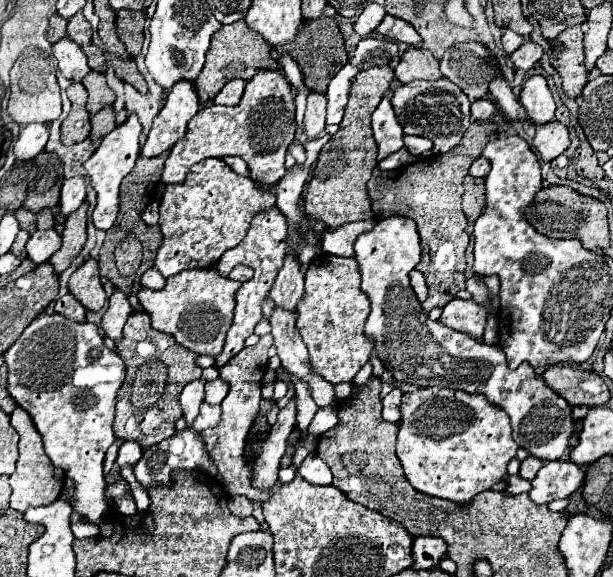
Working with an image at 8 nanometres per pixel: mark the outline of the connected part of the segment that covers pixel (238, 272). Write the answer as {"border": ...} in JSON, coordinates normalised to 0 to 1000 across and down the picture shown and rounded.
{"border":[[[388,458],[388,461],[382,461],[378,464],[378,471],[372,475],[372,482],[375,485],[388,485],[388,489],[401,489],[401,485],[408,485],[411,482],[411,464],[405,464],[405,461],[398,461],[398,458]]]}

